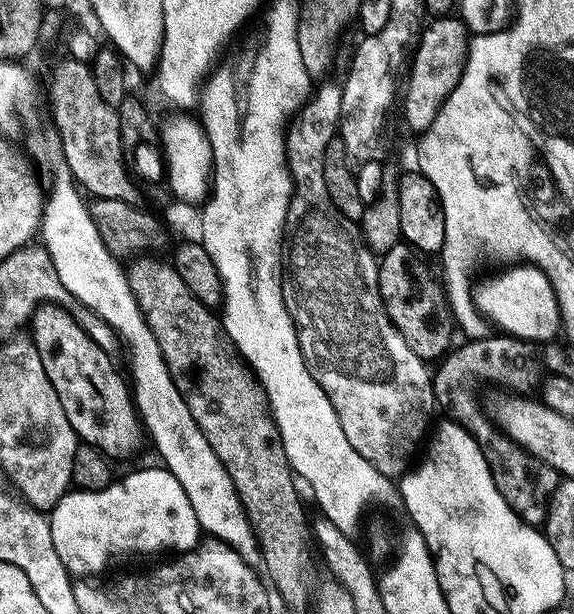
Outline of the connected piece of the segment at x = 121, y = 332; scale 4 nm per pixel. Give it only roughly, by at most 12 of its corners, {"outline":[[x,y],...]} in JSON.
{"outline":[[62,171],[41,244],[70,296],[130,347],[132,400],[199,530],[258,539],[174,386],[126,269]]}

